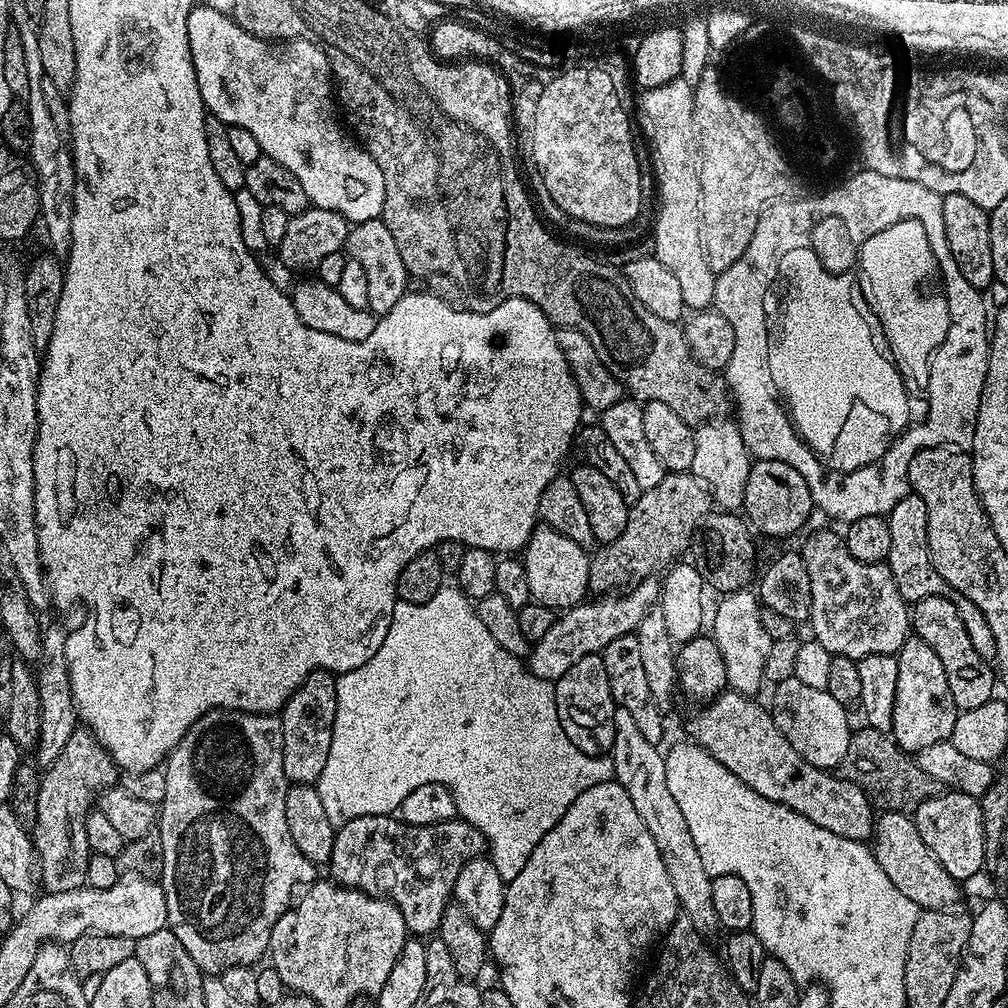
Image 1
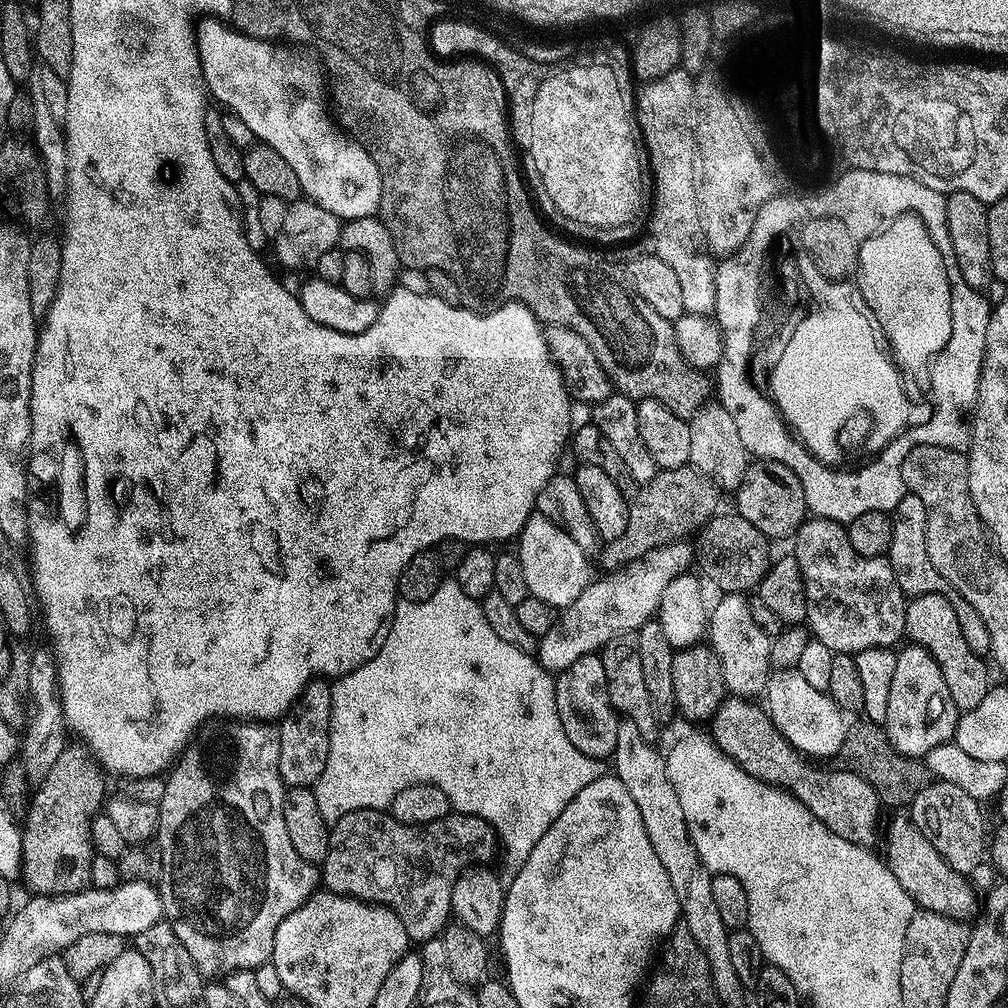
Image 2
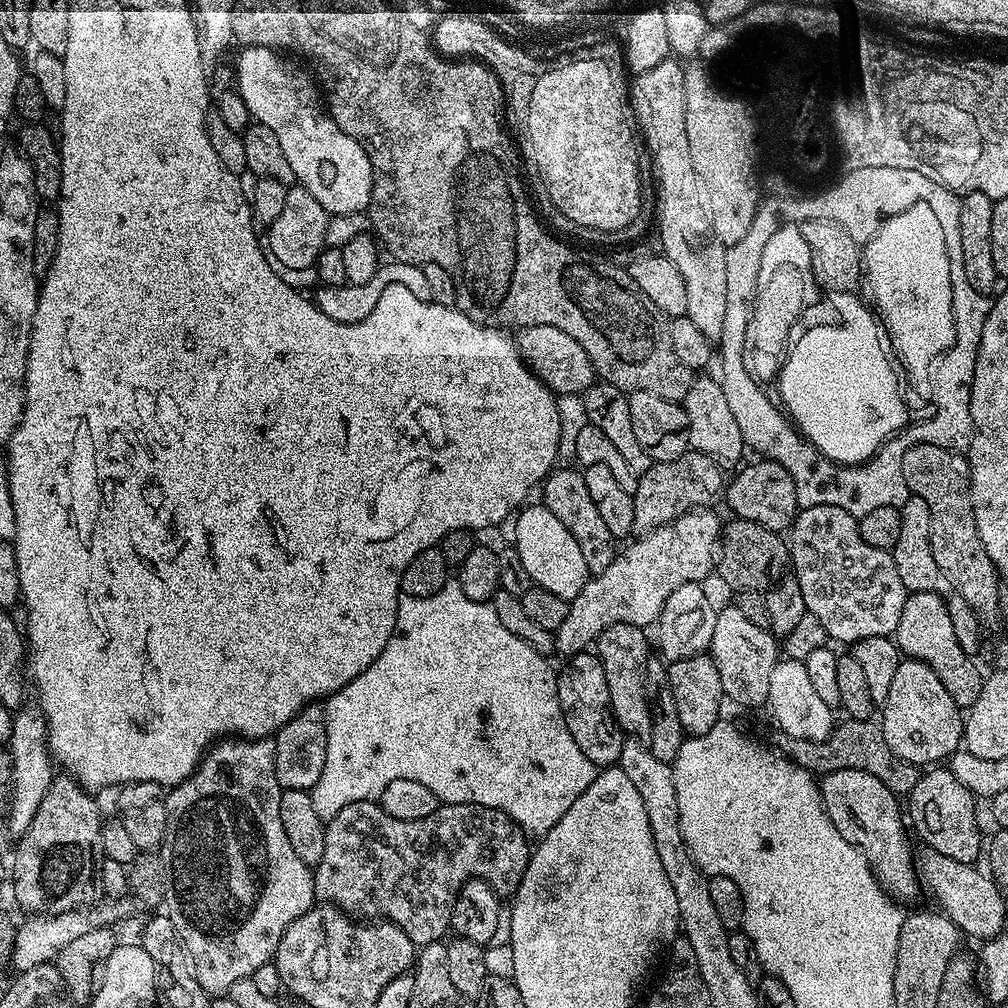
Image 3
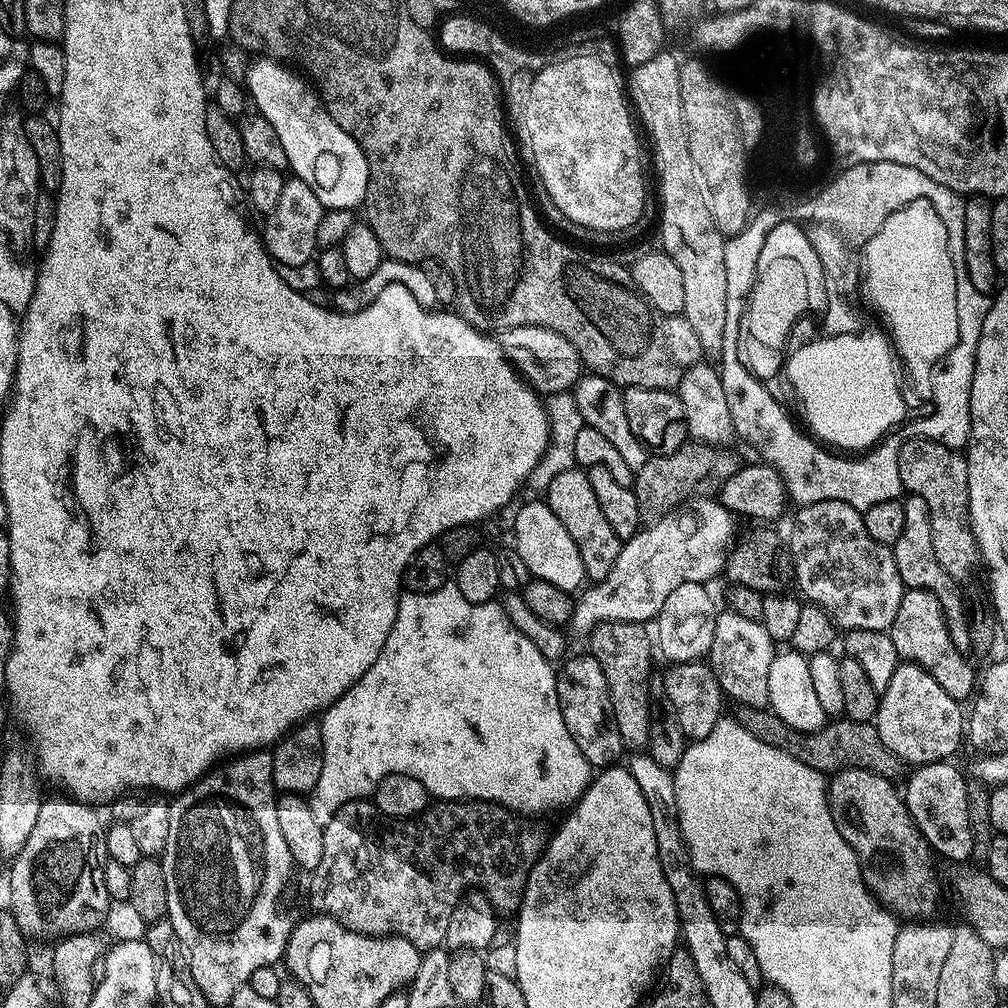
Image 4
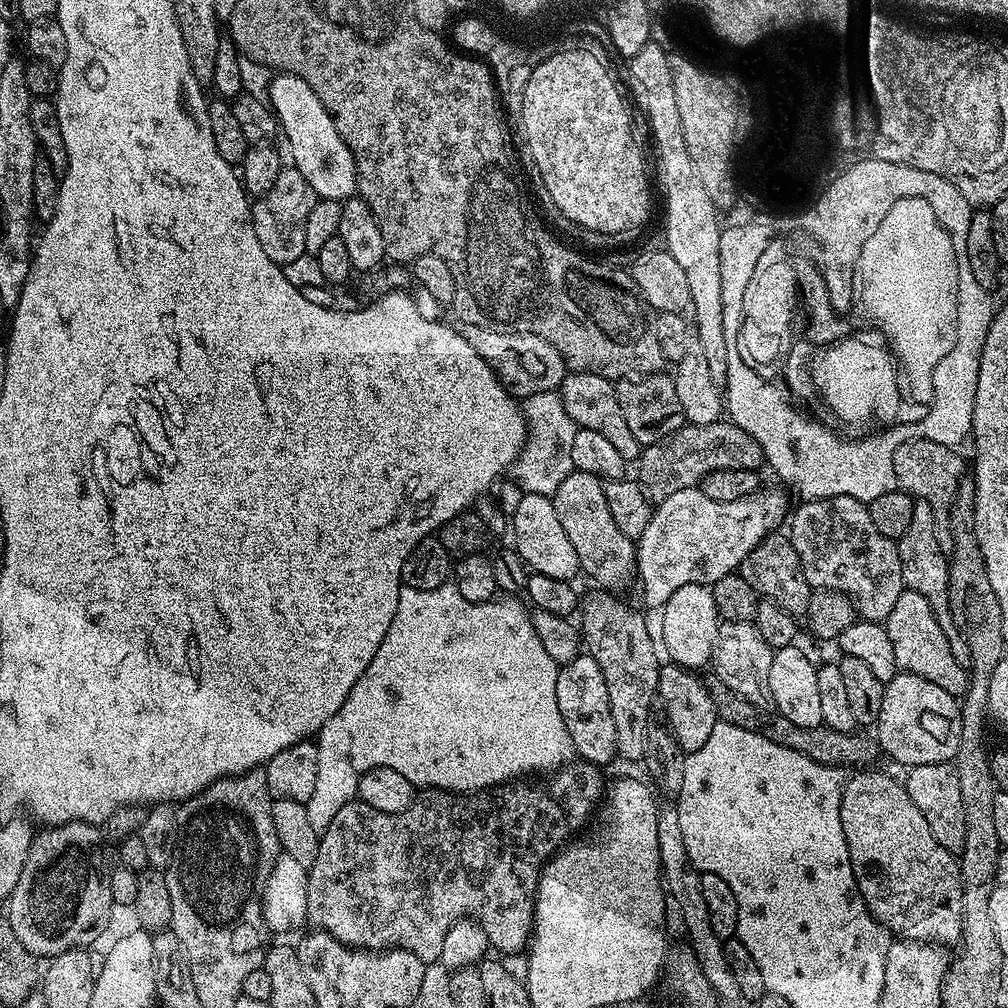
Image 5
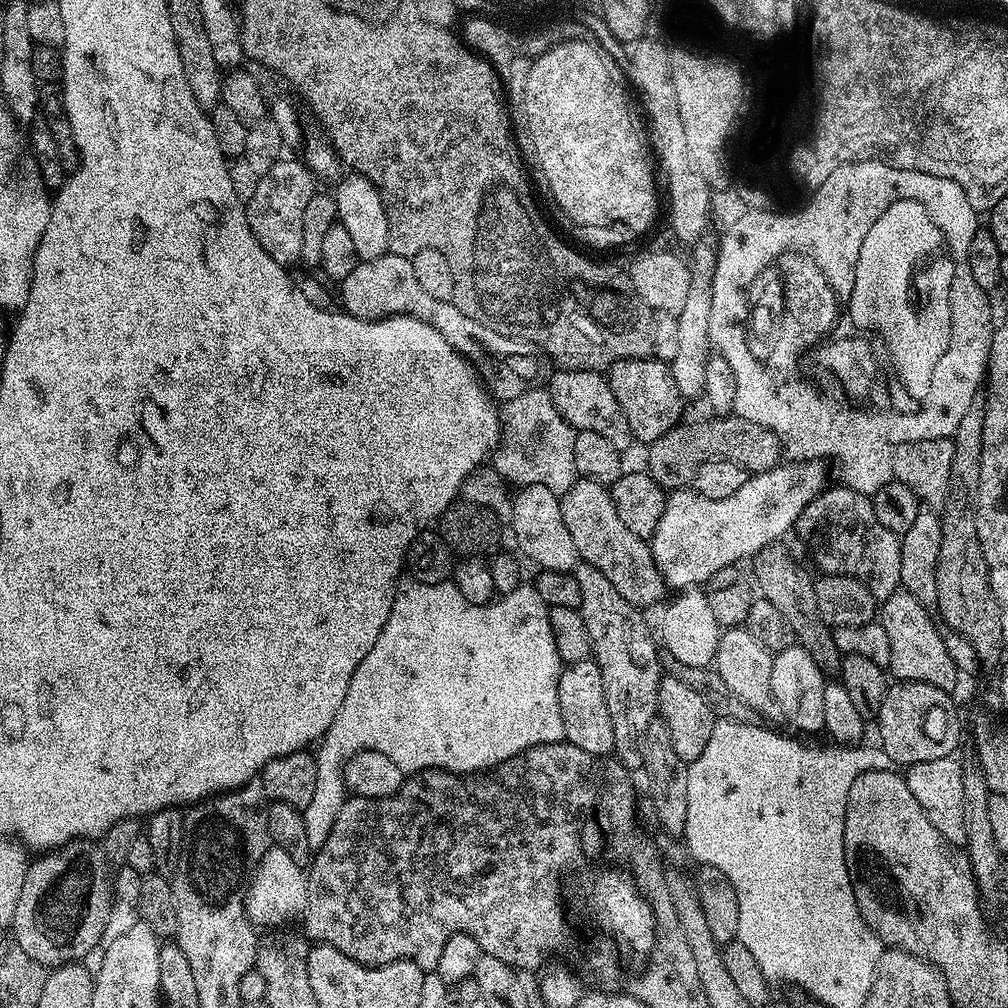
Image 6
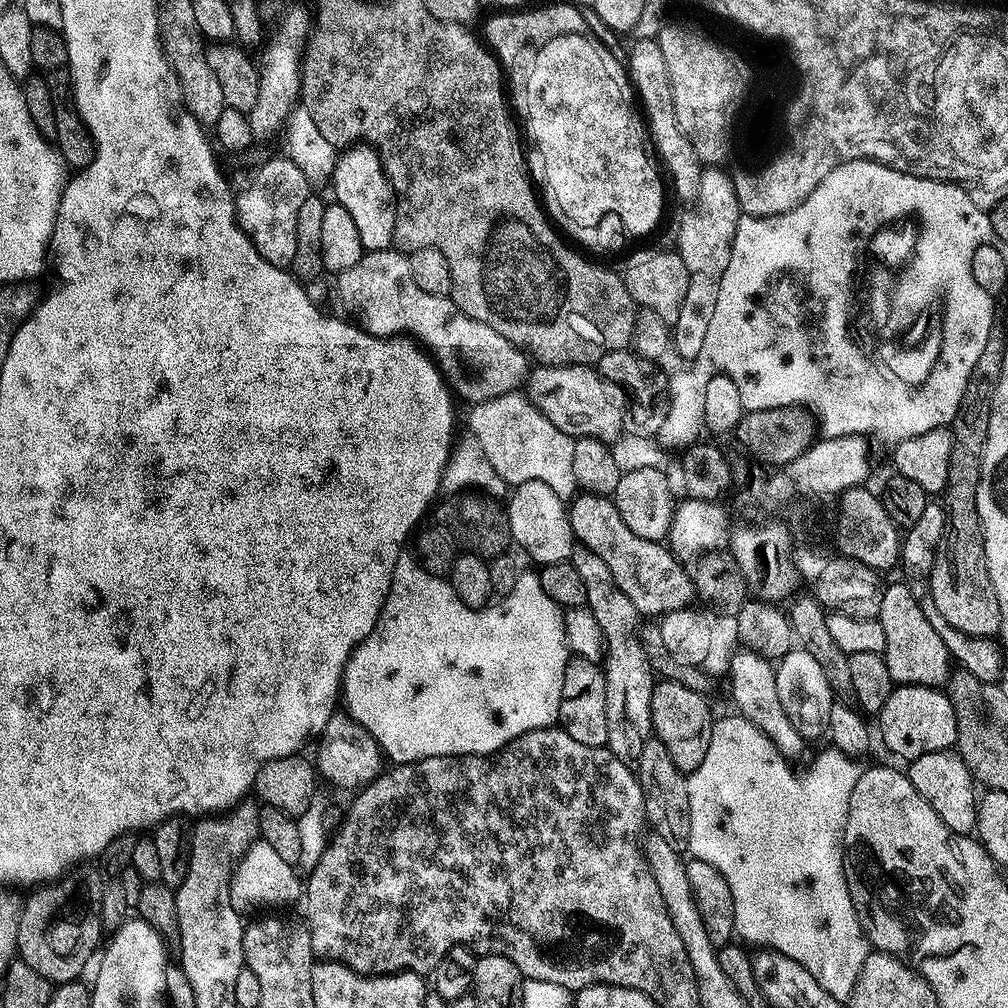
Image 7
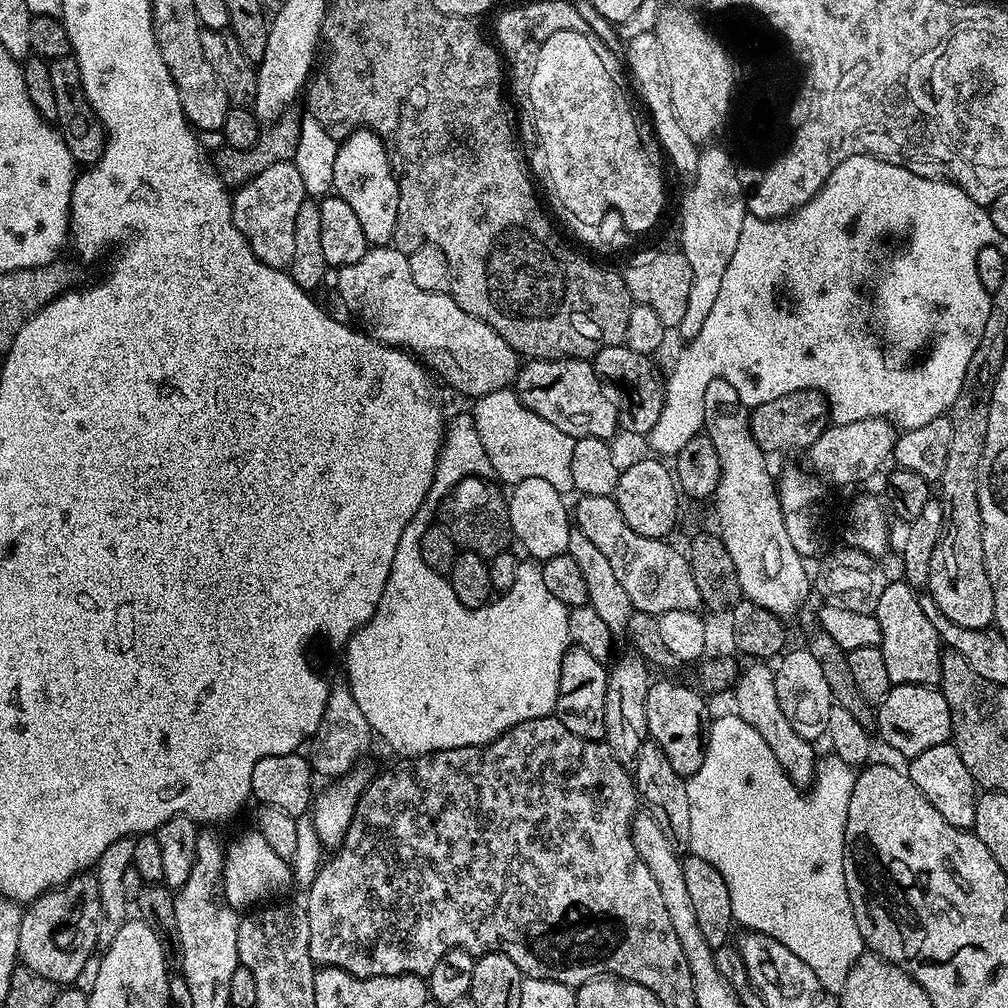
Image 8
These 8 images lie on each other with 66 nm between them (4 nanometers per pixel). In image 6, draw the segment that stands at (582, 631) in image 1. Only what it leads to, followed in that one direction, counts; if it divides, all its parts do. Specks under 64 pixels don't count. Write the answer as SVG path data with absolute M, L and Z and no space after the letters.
M801 460L799 462L781 462L768 472L749 475L746 482L730 498L706 498L701 492L685 486L669 491L664 501L662 518L650 537L652 557L662 574L665 585L672 590L688 590L693 586L707 585L708 579L718 570L739 565L739 560L755 557L767 544L775 544L785 539L787 532L796 527L796 519L806 510L811 500L820 495L826 487L825 468L818 460Z

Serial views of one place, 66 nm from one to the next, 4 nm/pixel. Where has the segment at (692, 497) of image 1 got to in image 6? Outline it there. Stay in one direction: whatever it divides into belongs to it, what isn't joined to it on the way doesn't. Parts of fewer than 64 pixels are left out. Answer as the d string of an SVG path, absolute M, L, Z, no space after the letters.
M724 414L719 418L712 418L716 420L700 420L697 424L687 424L687 422L681 422L676 425L675 428L671 428L666 434L662 434L662 438L658 438L652 444L647 445L646 452L648 452L648 465L646 465L646 471L648 475L654 478L654 482L658 482L660 487L665 490L675 490L677 488L685 487L691 481L692 477L695 476L698 466L702 466L702 462L710 462L711 460L729 460L734 462L738 466L742 466L749 474L755 474L757 472L768 472L771 468L776 467L777 464L781 463L782 460L782 449L780 446L780 439L776 437L770 430L766 430L762 426L758 426L754 422L750 422L746 418L735 414Z

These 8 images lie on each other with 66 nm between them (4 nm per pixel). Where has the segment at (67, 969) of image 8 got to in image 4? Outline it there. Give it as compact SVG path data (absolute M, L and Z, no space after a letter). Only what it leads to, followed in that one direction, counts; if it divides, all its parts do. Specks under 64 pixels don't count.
M71 798L64 800L45 799L38 810L38 822L26 846L11 861L12 873L8 884L12 887L10 909L25 937L37 936L40 940L59 941L62 937L77 936L83 932L96 932L107 918L109 898L106 894L104 863L108 861L106 850L106 824L100 821L95 807Z

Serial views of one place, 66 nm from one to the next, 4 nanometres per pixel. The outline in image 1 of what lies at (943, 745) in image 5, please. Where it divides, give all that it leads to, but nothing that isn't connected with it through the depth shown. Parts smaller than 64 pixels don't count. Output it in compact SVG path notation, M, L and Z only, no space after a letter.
M909 635L895 657L898 662L898 686L894 694L890 735L905 752L918 754L926 746L934 746L934 742L951 737L958 709L954 697L950 695L950 682L946 682L946 670L942 670L938 654L934 654L922 638Z

